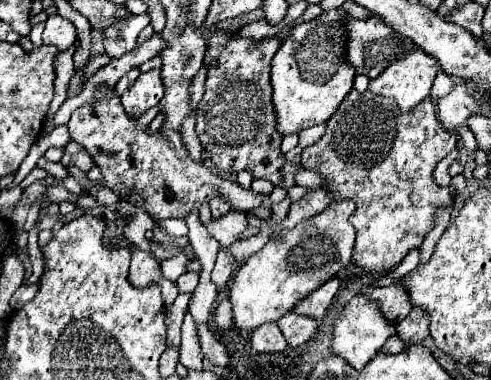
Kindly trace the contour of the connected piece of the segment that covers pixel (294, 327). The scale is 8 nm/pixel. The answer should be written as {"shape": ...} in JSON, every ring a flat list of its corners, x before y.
{"shape":[[291,311,289,315,283,315,277,321,277,325,291,347,299,347,299,345,307,343,317,333,317,319,299,315,295,311]]}

